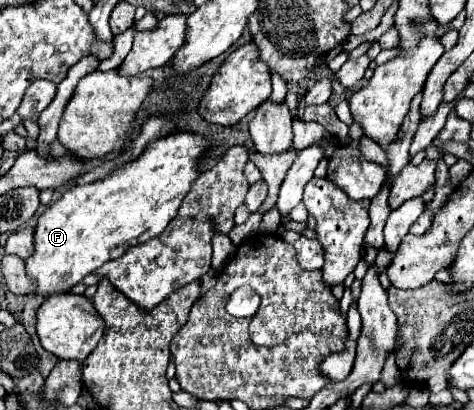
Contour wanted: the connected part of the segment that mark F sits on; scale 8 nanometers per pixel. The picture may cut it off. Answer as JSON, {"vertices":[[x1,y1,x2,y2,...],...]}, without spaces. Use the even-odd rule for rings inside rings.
{"vertices":[[166,135,150,143,136,161,118,167,112,175,108,175,108,179,88,185,74,185,56,203,48,205,48,209,38,217,34,231,34,253,24,261,26,275,36,285,34,295,50,297,54,293,68,293,74,285,82,283,86,275,102,267,106,261,122,257,128,247,160,235,172,221,172,217,176,217,180,201,188,193,192,181,200,175,198,157,206,147,208,143,200,135]]}

